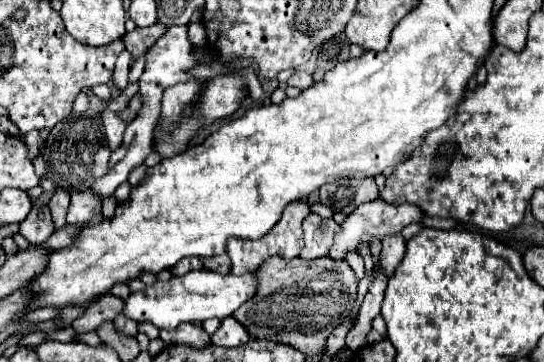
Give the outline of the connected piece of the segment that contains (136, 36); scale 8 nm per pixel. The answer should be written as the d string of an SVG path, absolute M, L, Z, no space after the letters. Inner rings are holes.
M157 22L149 28L135 28L133 32L127 32L123 36L123 42L125 42L127 50L131 52L131 56L137 60L143 54L147 54L149 46L153 46L165 32L167 32L167 28L161 22Z

